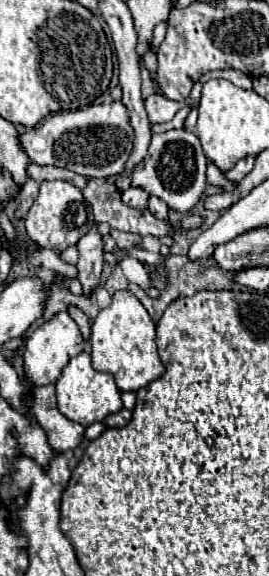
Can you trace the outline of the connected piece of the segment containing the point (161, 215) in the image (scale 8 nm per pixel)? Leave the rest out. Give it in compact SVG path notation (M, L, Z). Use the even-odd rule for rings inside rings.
M150 197L150 211L154 217L168 221L168 205L156 197Z

